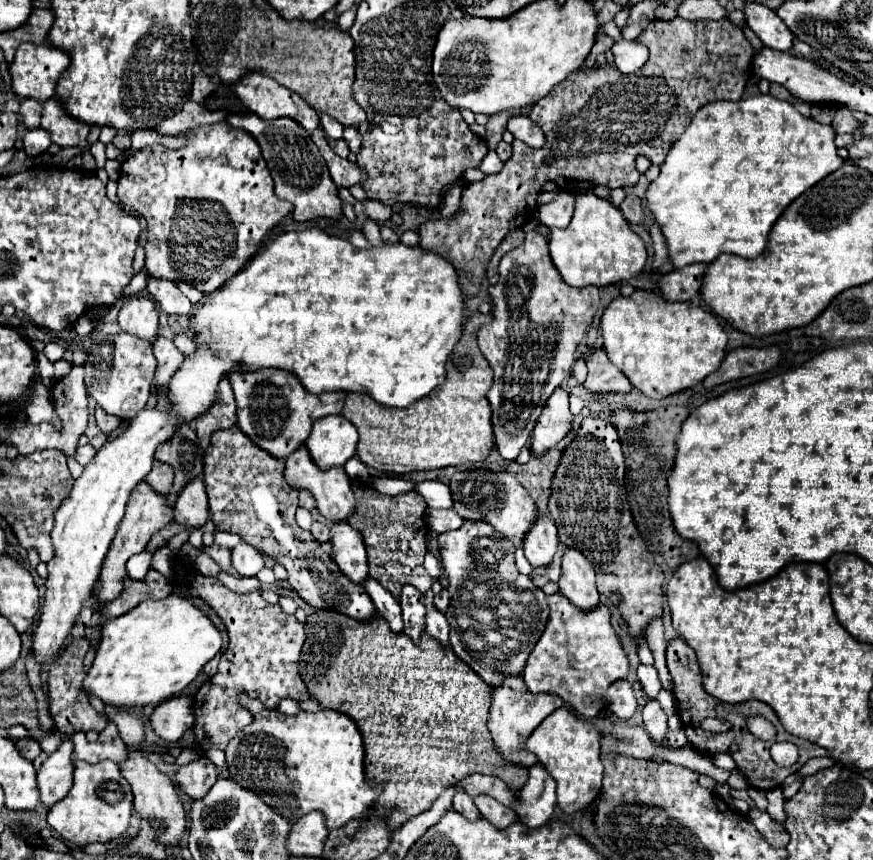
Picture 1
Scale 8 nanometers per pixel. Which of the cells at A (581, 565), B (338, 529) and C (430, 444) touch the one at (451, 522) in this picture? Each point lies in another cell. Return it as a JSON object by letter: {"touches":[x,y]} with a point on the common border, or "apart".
{"A":"apart","B":"apart","C":"apart"}

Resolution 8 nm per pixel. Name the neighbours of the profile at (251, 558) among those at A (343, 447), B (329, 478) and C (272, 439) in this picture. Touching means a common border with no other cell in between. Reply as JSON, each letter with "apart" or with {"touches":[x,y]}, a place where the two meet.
{"A":"apart","B":"apart","C":"apart"}

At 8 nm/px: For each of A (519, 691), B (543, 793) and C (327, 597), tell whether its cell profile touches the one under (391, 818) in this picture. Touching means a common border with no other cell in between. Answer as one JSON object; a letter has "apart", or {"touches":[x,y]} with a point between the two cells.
{"A":{"touches":[493,741]},"B":{"touches":[525,782]},"C":{"touches":[347,616]}}

